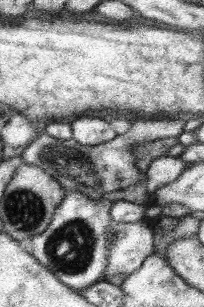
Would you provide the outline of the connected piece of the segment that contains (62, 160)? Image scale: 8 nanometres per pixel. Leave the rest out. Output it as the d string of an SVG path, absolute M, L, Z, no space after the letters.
M132 118L130 129L115 136L111 141L99 145L83 145L72 137L67 140L55 140L51 135L45 133L37 136L25 147L21 153L21 159L53 176L67 192L79 191L87 195L89 199L103 200L105 193L127 189L135 183L145 183L145 173L139 173L135 166L135 156L131 155L133 147L146 140L177 138L184 132L185 120L182 119L138 119Z

